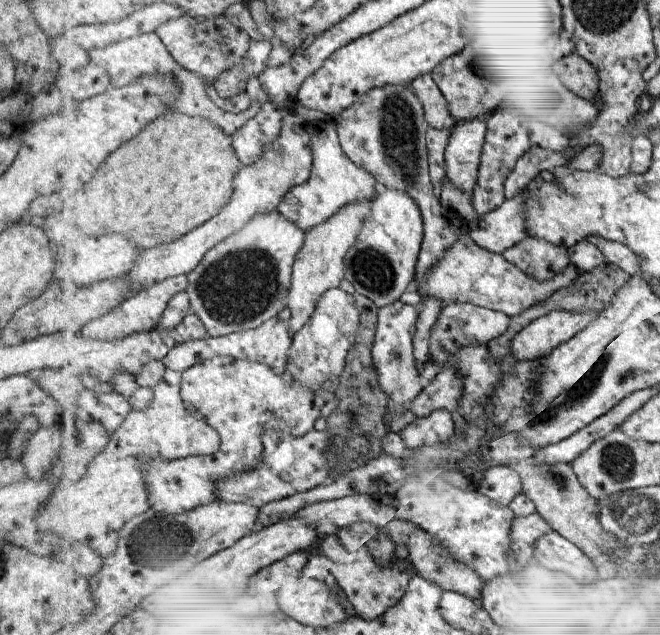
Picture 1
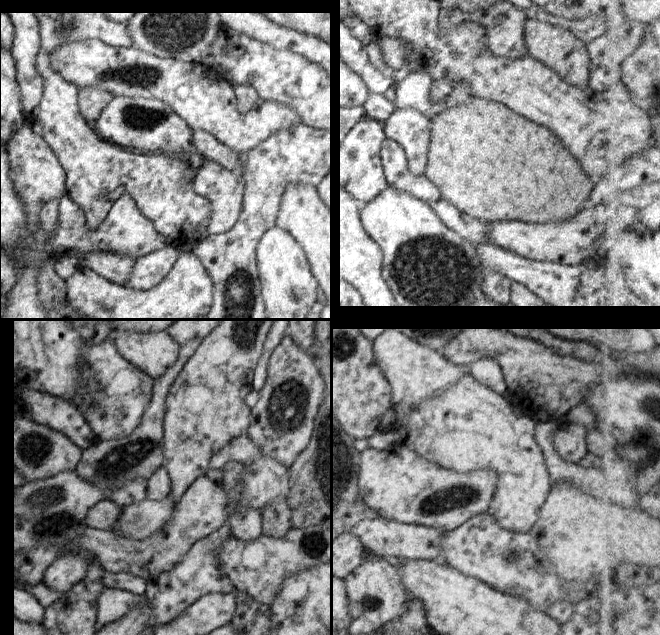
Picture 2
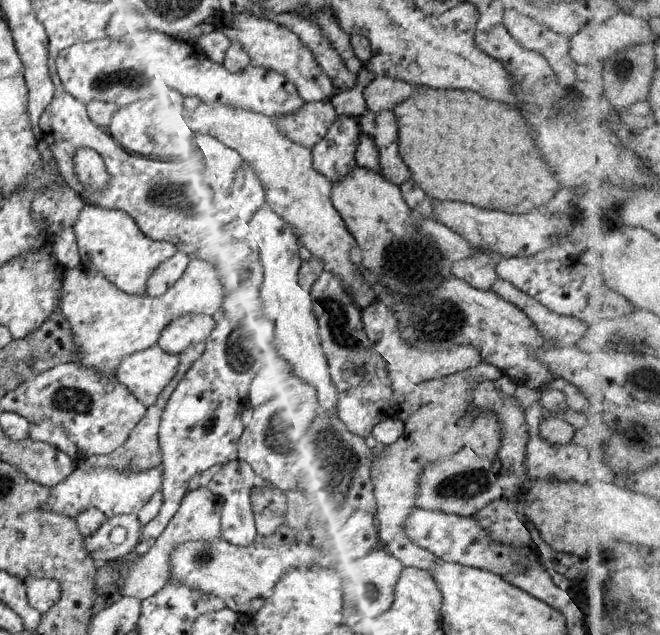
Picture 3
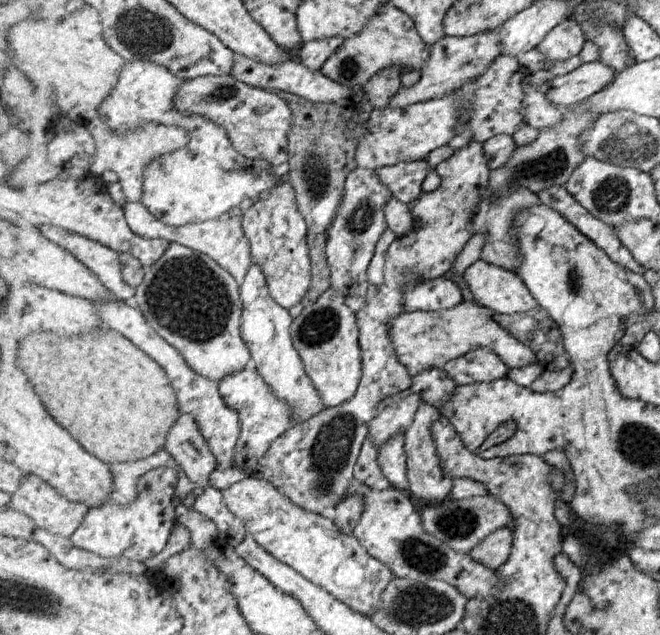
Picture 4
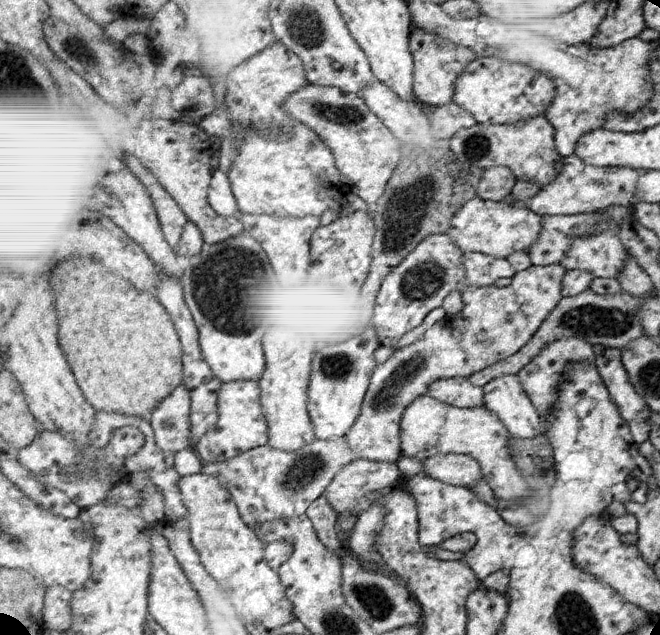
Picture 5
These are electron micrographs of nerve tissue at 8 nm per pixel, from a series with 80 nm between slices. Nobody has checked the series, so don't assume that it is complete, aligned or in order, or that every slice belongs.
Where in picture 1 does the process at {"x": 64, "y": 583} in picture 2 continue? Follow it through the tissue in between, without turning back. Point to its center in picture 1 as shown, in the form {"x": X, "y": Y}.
{"x": 553, "y": 551}

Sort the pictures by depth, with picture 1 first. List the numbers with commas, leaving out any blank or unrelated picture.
1, 4, 5, 2, 3

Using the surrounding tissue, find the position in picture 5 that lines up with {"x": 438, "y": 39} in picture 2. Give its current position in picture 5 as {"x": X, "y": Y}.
{"x": 101, "y": 486}

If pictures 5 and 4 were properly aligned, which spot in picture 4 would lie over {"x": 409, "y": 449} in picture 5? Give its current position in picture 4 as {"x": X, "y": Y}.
{"x": 420, "y": 370}

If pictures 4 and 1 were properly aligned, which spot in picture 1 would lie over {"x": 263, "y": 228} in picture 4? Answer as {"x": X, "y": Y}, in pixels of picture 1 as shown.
{"x": 304, "y": 363}

